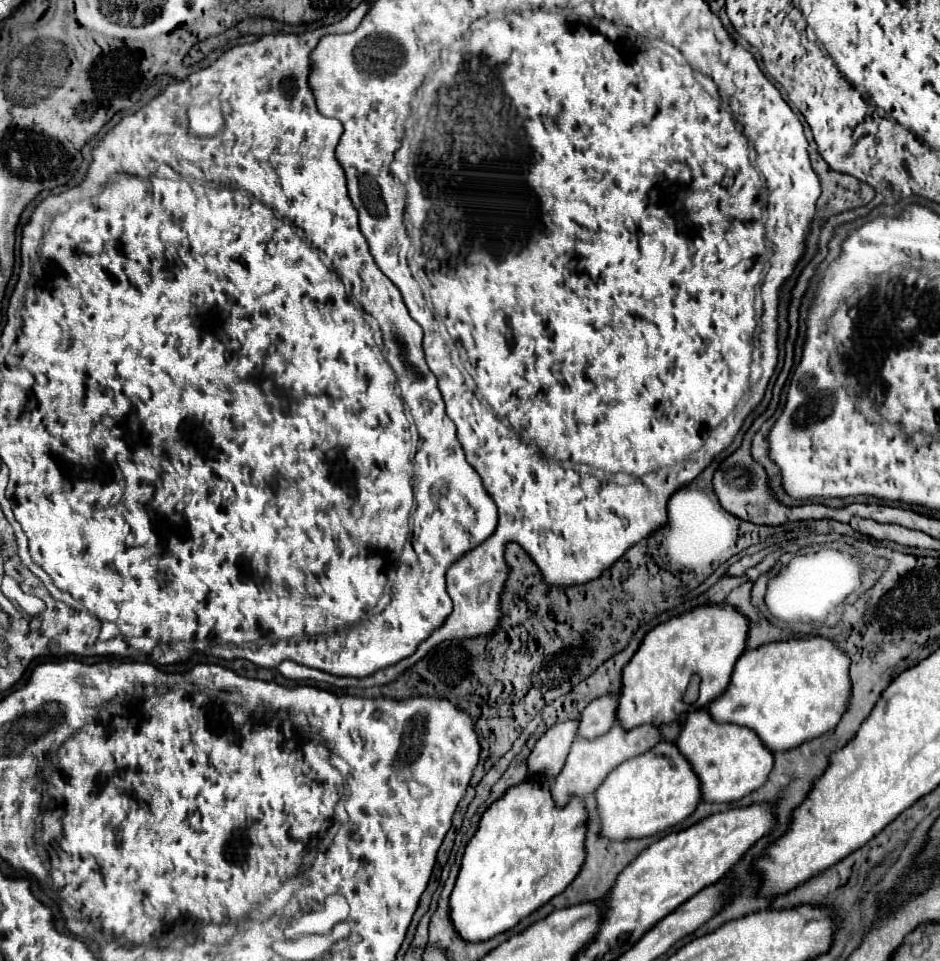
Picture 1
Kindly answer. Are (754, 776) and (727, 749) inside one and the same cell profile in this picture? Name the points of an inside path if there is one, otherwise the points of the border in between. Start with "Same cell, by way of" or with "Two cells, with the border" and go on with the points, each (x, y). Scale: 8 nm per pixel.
Same cell, by way of (758, 774), (747, 757)

